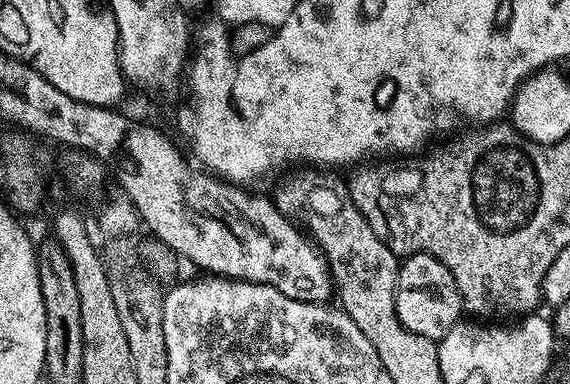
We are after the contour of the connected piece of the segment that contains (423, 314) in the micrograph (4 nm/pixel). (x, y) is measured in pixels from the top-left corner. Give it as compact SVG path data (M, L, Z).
M411 254L399 265L396 310L408 332L435 340L441 340L464 314L462 297L452 272L431 254Z

